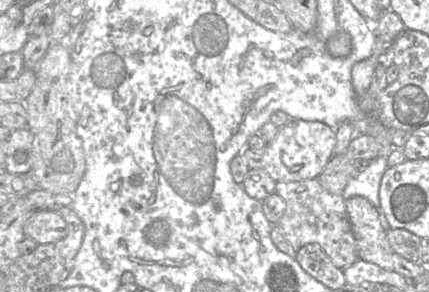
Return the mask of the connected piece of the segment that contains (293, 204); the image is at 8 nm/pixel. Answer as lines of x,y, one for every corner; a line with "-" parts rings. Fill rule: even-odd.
317,178
278,181
275,193
284,199
286,209
277,225
272,226
278,226
281,229
295,252
306,244
316,243
321,246
332,263
340,269
351,266
359,259
345,200
341,195
326,191

